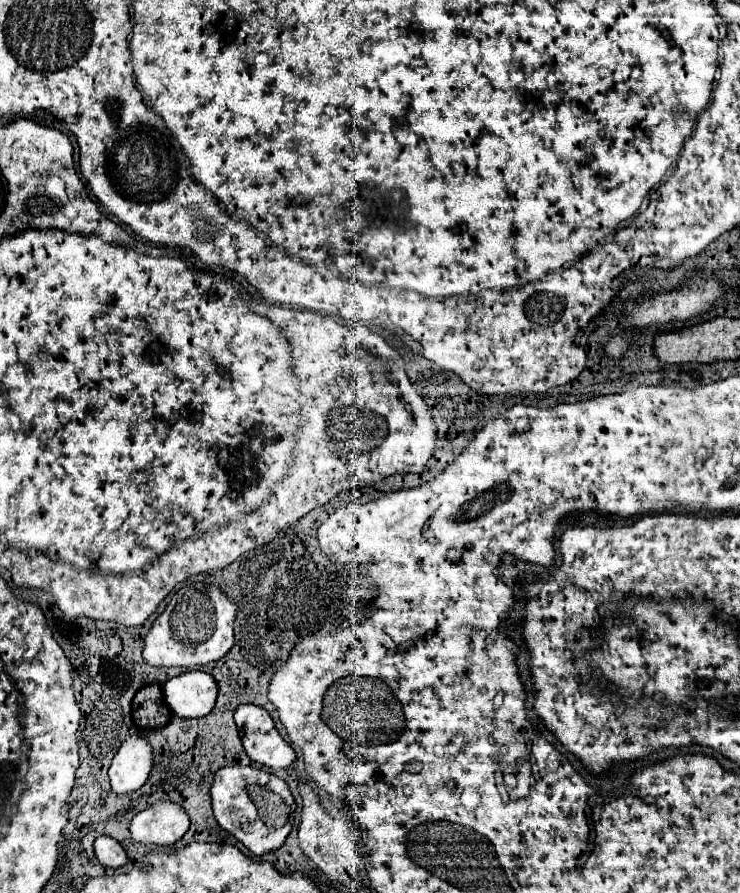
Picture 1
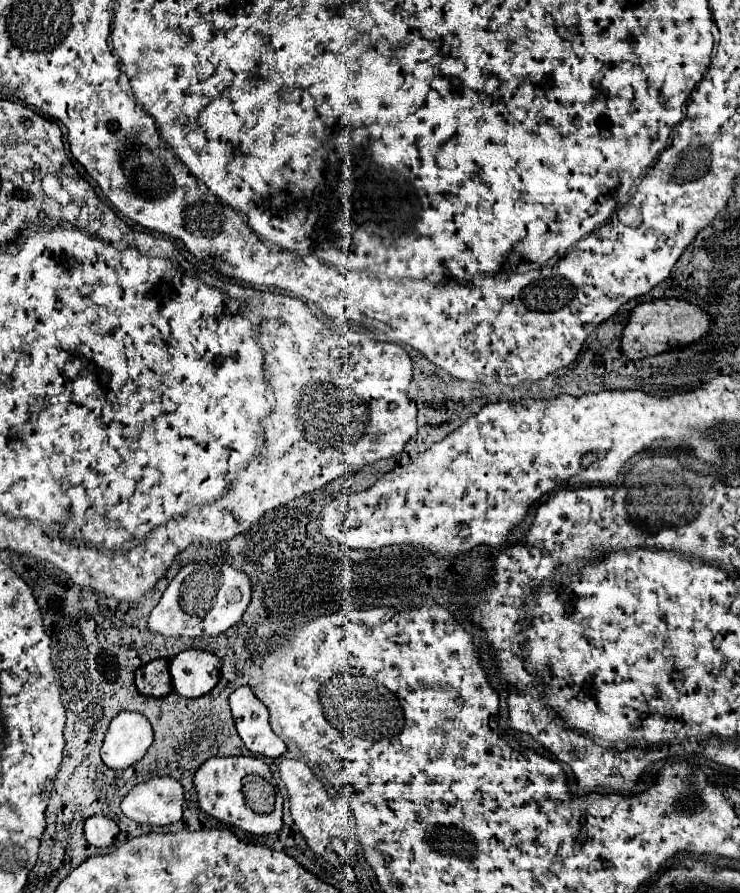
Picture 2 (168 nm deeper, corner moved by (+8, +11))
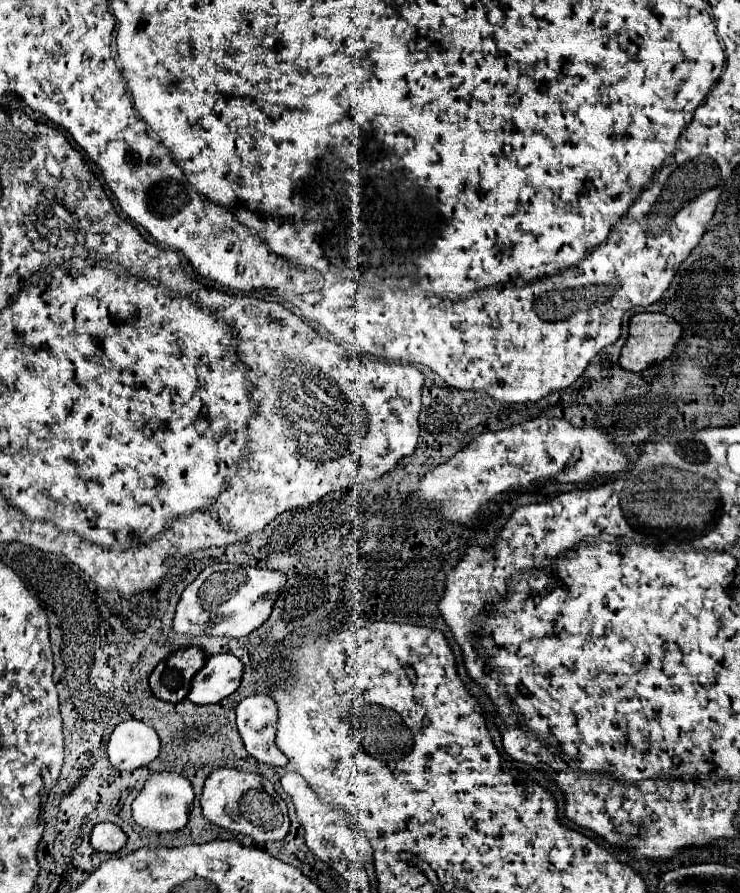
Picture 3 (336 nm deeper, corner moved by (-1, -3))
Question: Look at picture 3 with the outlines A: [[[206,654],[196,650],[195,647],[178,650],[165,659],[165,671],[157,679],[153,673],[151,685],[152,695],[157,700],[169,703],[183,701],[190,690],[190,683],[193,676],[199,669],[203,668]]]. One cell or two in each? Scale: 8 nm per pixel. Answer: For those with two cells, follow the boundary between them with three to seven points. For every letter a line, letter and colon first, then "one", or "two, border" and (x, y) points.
A: one

